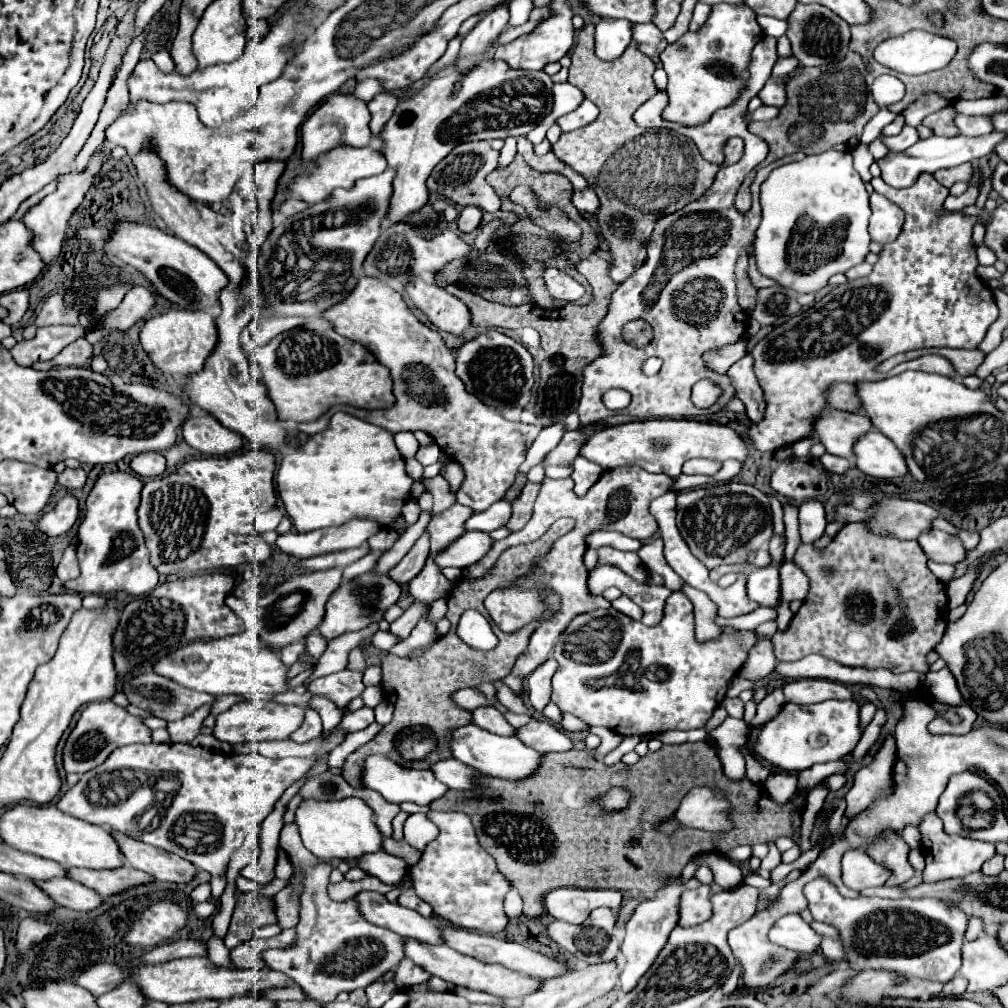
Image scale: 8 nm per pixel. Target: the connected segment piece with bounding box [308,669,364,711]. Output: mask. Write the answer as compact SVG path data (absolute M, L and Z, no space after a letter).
M342 669L338 673L326 675L326 677L318 677L314 681L310 681L308 689L316 695L328 697L330 701L334 701L342 711L346 711L346 705L350 699L358 697L364 691L364 683L362 683L362 671L352 671L352 669Z

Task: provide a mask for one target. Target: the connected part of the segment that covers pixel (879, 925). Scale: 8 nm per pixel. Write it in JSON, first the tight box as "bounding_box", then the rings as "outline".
{"bounding_box":[804,879,966,983],"outline":[[[816,879],[804,887],[808,909],[814,921],[838,929],[846,951],[848,969],[890,969],[902,979],[920,977],[926,981],[948,983],[960,969],[960,947],[964,943],[966,915],[938,899],[880,899],[880,897],[842,897],[832,883]]]}

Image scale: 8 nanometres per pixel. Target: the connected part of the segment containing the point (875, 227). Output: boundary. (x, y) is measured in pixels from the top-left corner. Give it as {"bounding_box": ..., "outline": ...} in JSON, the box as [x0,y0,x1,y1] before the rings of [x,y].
{"bounding_box":[870,193,904,245],"outline":[[[878,193],[870,195],[870,209],[872,209],[872,217],[870,217],[872,241],[882,243],[882,245],[896,241],[896,237],[902,231],[904,211]]]}

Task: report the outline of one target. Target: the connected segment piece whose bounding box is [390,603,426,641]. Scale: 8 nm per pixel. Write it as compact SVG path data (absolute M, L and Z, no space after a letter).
M412 603L412 605L408 607L408 611L404 611L404 615L392 623L392 627L390 627L392 635L396 635L398 641L404 641L404 639L410 635L410 631L416 627L416 623L418 623L418 619L420 619L420 615L422 615L424 611L426 611L424 605Z

